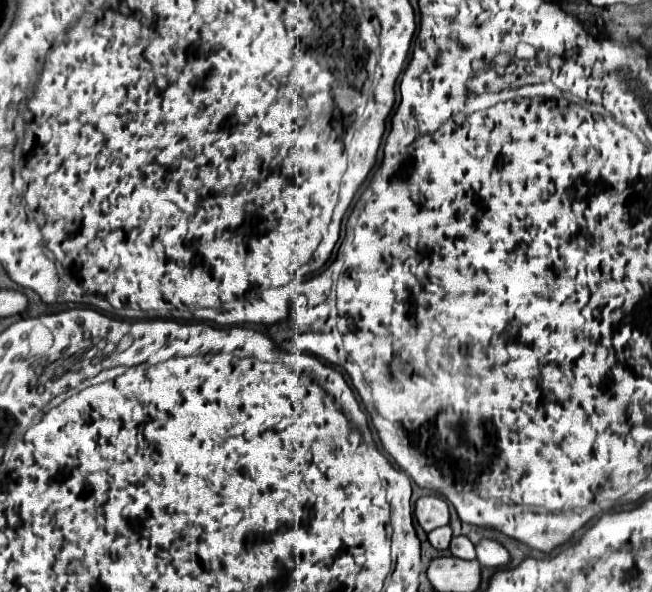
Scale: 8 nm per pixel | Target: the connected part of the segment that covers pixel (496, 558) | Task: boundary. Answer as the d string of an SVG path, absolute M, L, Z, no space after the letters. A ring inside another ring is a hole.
M483 539L483 541L477 545L477 561L479 561L483 567L501 569L501 567L507 567L507 565L511 563L511 555L509 555L509 551L507 551L501 543Z

